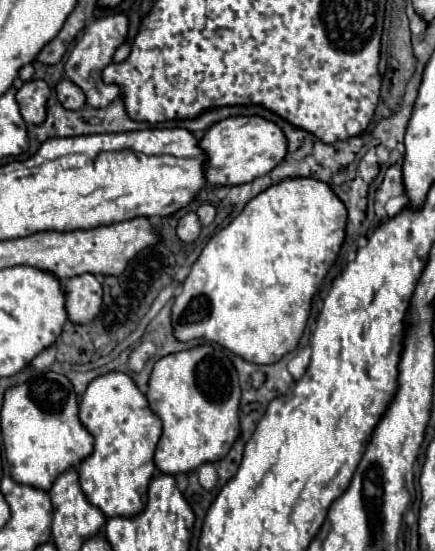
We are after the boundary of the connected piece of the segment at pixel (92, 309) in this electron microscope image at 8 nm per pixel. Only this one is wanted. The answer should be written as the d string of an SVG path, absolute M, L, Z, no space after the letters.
M83 273L77 277L69 277L61 281L65 293L65 309L67 317L75 325L89 323L101 309L103 289L101 283L91 273Z

